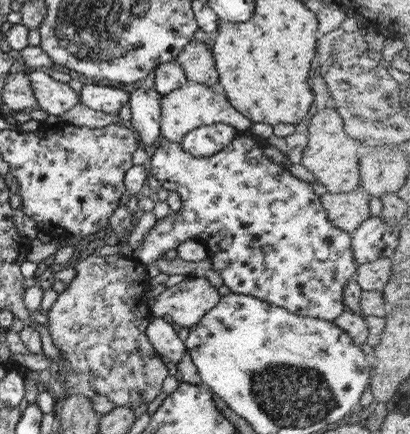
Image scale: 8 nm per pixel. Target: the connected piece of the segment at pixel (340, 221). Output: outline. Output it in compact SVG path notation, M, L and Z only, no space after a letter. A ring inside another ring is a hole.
M357 187L350 192L325 192L319 197L327 219L339 229L350 234L362 221L370 216L368 193Z

